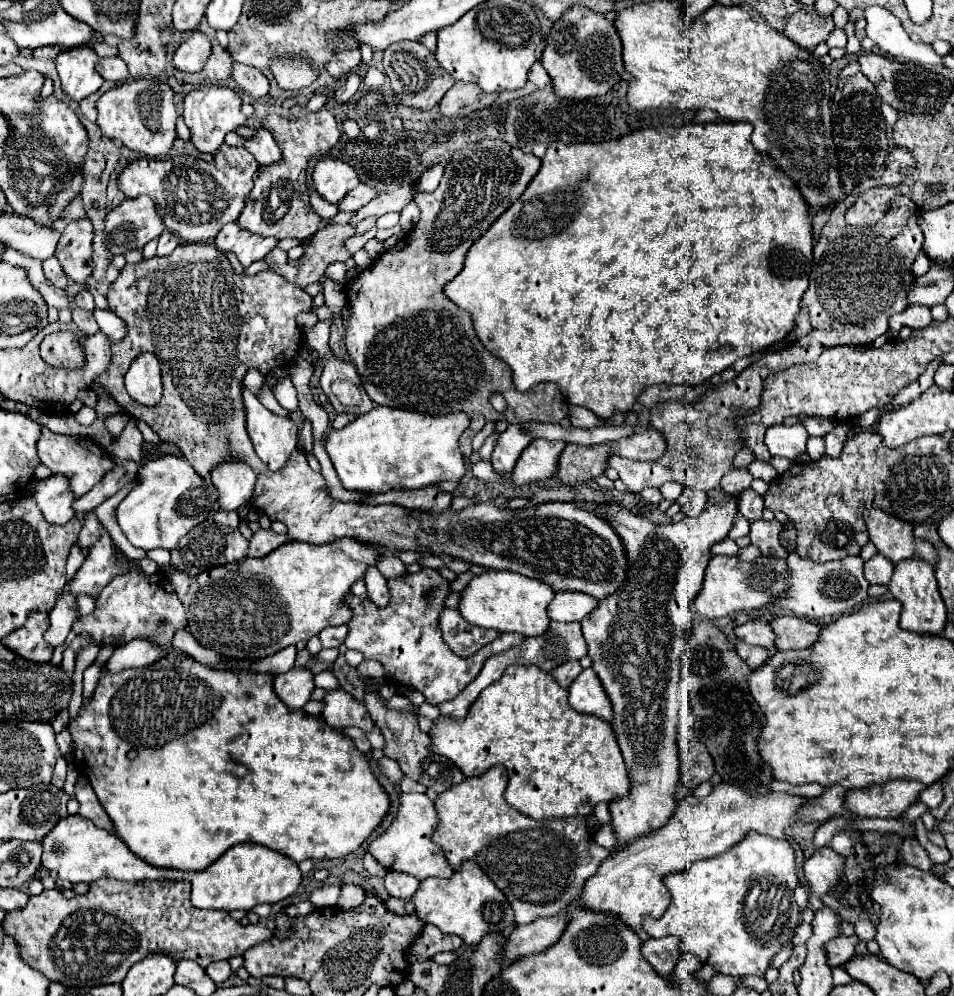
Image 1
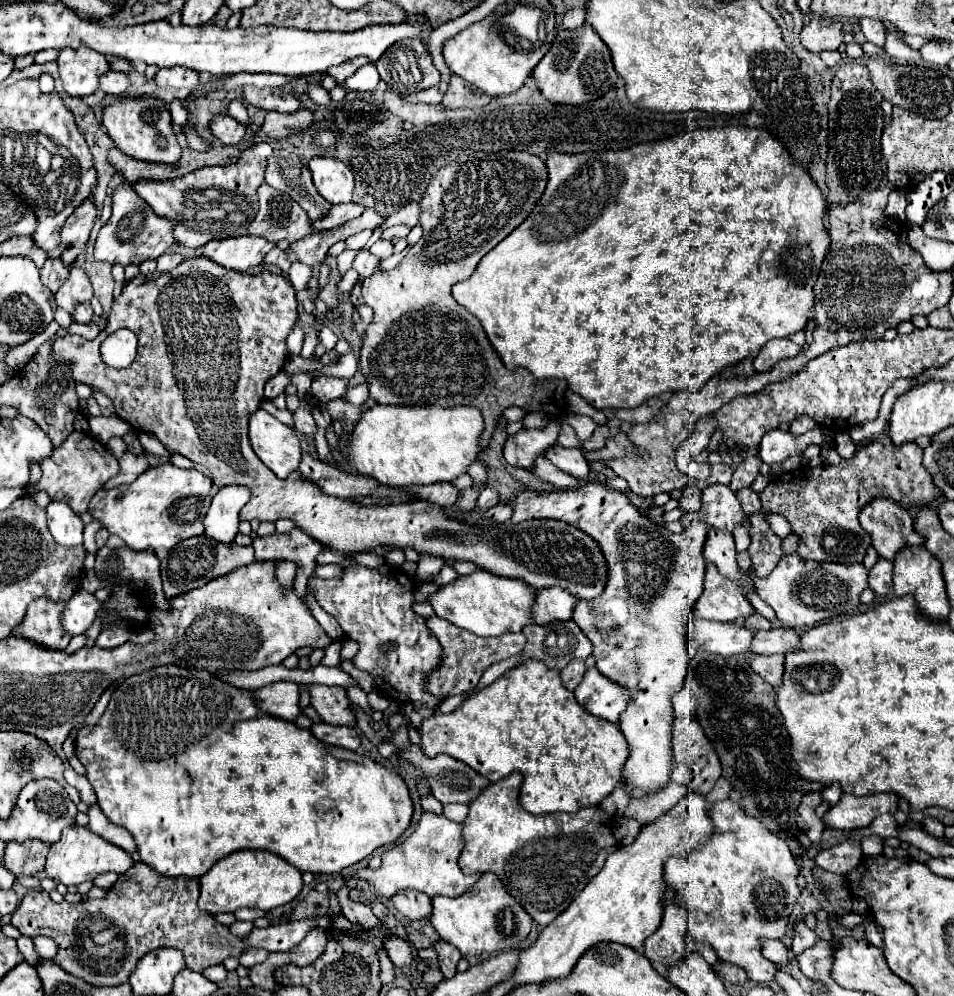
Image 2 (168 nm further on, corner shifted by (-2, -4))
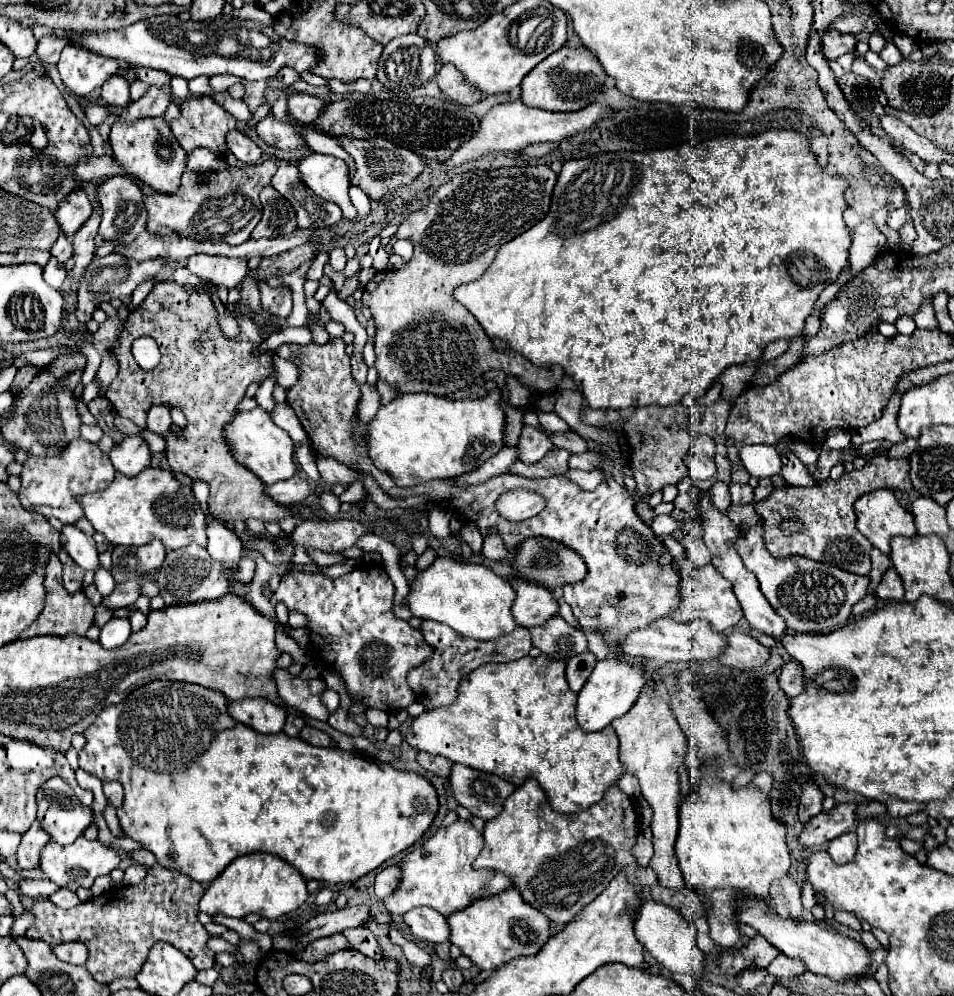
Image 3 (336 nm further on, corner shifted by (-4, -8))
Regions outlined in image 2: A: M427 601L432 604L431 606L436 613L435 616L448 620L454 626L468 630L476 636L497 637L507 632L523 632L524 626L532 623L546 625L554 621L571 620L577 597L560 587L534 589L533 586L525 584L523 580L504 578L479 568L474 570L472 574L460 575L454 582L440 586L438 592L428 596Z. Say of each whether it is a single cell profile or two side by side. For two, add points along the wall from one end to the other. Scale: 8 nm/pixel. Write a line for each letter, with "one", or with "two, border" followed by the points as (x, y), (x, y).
A: two, border (536, 589), (530, 610), (533, 622)

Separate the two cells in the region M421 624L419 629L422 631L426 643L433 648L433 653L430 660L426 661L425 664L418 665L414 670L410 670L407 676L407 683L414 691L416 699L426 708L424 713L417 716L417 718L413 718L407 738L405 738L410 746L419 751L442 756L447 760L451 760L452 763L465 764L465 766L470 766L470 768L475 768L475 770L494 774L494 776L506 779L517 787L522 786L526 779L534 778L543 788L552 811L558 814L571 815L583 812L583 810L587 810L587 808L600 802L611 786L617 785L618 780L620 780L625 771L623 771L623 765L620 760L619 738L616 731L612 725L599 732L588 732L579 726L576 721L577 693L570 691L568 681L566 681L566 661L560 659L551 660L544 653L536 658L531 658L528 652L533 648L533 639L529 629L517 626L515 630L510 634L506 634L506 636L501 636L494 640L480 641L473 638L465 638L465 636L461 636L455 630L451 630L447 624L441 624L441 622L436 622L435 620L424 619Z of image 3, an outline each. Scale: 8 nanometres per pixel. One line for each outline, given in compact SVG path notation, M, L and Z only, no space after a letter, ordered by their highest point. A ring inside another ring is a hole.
M425 620L421 623L420 630L426 643L433 648L432 657L425 664L418 665L410 670L407 683L421 702L426 711L439 707L449 707L458 698L463 680L476 668L489 663L509 663L527 656L533 648L533 639L529 629L517 626L510 634L494 640L474 640L465 638L451 630L447 624L441 624L435 620Z
M544 653L536 658L531 658L527 655L524 656L524 658L509 663L483 664L481 668L476 668L476 670L473 670L472 673L463 680L457 700L449 707L439 707L435 710L424 711L424 713L417 716L417 718L413 718L414 720L411 723L405 740L410 746L416 748L416 750L442 756L447 760L451 760L452 763L465 764L465 766L470 766L470 768L475 768L475 770L494 774L494 776L506 779L517 787L522 786L522 784L526 782L526 779L534 778L543 788L547 802L551 805L553 812L564 815L583 812L583 810L587 810L587 808L600 802L606 795L606 791L611 786L617 785L618 780L620 780L625 771L623 771L623 765L620 760L619 738L613 726L610 725L610 727L606 727L599 732L588 732L577 723L577 693L570 691L568 681L566 681L566 665L565 660L551 660L551 658L548 658Z

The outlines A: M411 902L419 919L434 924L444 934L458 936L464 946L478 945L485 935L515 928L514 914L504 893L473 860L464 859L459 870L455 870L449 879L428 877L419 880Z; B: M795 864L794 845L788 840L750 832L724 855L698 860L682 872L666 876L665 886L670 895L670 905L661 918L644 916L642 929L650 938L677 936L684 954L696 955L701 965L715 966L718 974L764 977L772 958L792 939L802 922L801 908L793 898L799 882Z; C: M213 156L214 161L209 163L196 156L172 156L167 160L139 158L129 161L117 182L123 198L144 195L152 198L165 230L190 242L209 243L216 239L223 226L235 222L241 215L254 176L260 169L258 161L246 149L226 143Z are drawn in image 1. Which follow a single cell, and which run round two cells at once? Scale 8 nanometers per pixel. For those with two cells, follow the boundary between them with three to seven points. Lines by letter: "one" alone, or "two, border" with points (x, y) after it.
A: one
B: one
C: one

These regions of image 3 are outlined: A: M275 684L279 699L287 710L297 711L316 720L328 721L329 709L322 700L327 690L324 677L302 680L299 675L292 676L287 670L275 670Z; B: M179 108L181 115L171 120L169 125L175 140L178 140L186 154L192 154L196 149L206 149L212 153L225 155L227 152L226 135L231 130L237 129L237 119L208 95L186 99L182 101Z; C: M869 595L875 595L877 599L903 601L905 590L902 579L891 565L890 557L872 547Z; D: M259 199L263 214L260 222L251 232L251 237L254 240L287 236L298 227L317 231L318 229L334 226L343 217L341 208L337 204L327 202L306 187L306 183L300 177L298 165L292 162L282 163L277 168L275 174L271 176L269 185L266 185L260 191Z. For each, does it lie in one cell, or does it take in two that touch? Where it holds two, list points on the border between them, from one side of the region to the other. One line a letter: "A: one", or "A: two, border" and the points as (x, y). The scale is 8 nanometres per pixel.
A: one
B: one
C: two, border (890, 564), (877, 583), (874, 590), (875, 594)
D: two, border (269, 185), (292, 206), (298, 226)

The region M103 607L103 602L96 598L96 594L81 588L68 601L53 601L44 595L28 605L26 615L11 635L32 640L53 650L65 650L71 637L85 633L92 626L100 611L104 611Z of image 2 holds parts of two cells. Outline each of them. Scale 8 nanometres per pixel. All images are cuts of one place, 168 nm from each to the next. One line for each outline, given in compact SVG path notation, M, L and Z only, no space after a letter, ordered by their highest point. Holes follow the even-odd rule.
M79 588L72 598L68 599L65 610L61 613L61 627L64 627L71 637L83 634L92 626L100 611L104 611L103 607L103 602L96 598L96 594Z
M45 595L35 598L11 635L32 640L33 643L43 644L53 650L65 650L71 641L71 636L61 627L61 613L65 605L67 601L53 601Z

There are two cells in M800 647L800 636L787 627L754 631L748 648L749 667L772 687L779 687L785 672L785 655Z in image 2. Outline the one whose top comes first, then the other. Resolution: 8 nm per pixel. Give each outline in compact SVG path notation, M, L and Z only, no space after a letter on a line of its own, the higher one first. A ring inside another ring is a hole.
M787 627L754 631L754 637L748 648L748 656L787 655L800 647L800 636L794 629Z
M753 655L747 660L749 667L760 674L772 687L779 687L785 672L785 655Z

